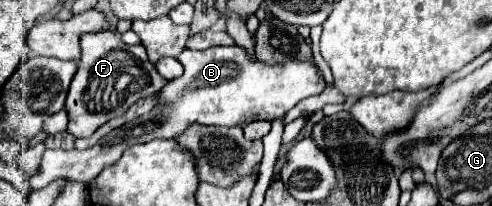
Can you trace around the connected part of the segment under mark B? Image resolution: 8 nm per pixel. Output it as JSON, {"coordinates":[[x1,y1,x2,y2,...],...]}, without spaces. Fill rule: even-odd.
{"coordinates":[[238,45,210,47,204,51,184,49,178,61,184,67,184,75,170,81,160,91,160,103,148,115,136,117,120,125,90,149,46,149,38,171,30,179,32,187,42,189,58,177,70,177,88,185,100,175,102,169,116,163,124,149,136,143,148,143,154,139,174,139,190,123,244,127,246,123,258,119,274,121,278,117,284,117,284,113,288,113,302,99,320,95,326,89,326,81,316,61,282,61,276,65,268,65,264,61,252,59,248,51]]}

